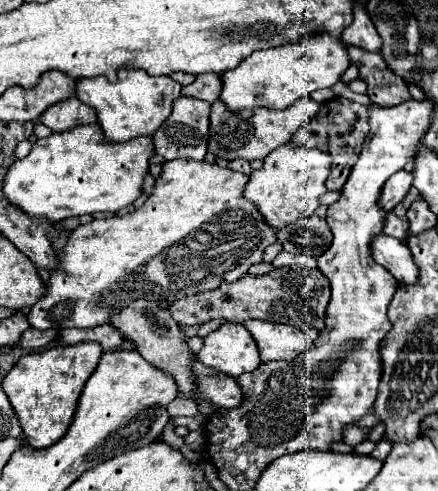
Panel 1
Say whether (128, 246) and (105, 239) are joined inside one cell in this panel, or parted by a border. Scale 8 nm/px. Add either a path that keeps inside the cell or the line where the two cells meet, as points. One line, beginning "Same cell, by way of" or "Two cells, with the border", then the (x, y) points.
Same cell, by way of (119, 233)

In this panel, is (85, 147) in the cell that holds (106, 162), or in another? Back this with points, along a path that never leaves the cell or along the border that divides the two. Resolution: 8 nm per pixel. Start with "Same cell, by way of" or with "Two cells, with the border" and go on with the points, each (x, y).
Same cell, by way of (96, 153)

